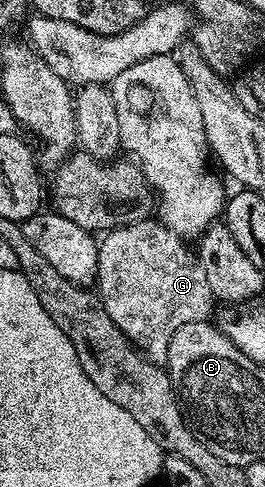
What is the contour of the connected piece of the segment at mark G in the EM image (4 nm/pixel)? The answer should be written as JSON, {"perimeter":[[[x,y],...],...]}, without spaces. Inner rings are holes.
{"perimeter":[[[158,220],[118,226],[115,230],[106,231],[99,242],[97,293],[105,304],[105,312],[109,312],[113,324],[121,328],[128,342],[152,362],[166,363],[169,340],[181,324],[205,322],[212,317],[213,295],[209,280],[205,280],[205,268],[201,268],[198,253],[187,246],[190,245],[184,239]]]}

